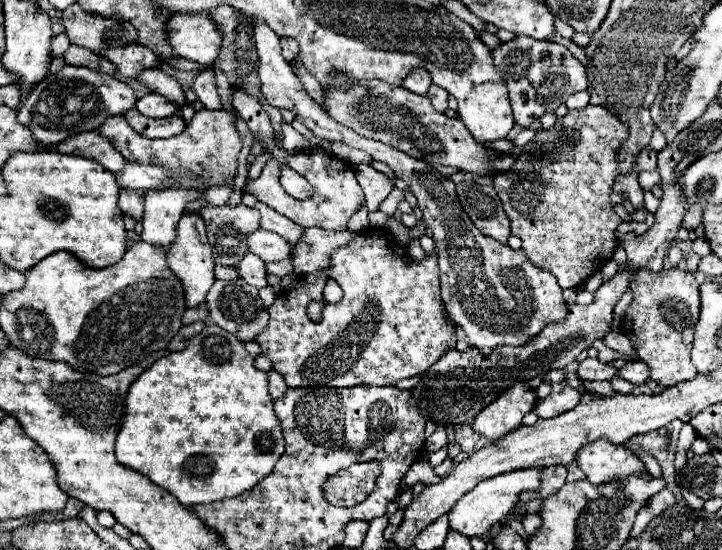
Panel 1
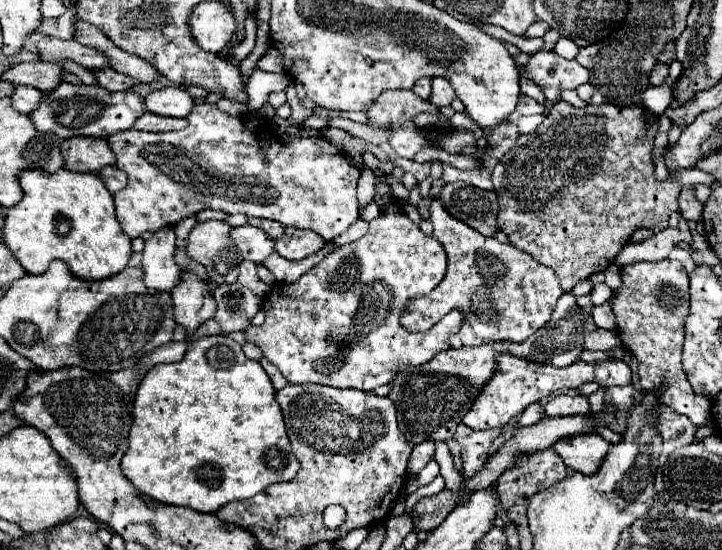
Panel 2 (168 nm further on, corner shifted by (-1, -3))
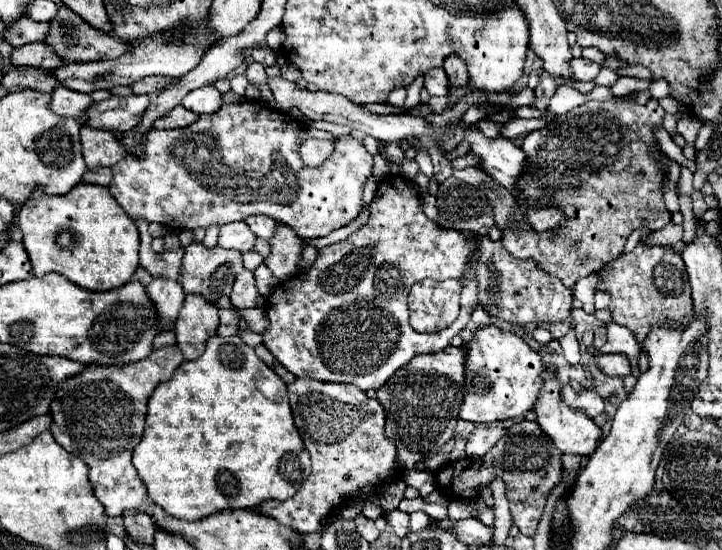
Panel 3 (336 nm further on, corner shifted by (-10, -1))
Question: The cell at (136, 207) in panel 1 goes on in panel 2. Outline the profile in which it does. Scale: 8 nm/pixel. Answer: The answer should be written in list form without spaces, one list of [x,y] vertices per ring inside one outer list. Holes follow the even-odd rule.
[[[213,103],[195,105],[189,113],[189,125],[181,131],[149,133],[149,131],[121,131],[107,139],[117,157],[115,167],[127,173],[127,187],[113,195],[117,221],[123,231],[135,239],[145,231],[157,231],[165,225],[177,225],[181,219],[191,217],[203,209],[223,213],[245,213],[249,217],[273,219],[295,229],[311,229],[325,241],[347,231],[359,219],[357,181],[361,169],[349,163],[345,151],[335,147],[323,137],[303,137],[295,141],[281,141],[269,129],[269,137],[253,133],[243,127],[241,117],[227,115]]]

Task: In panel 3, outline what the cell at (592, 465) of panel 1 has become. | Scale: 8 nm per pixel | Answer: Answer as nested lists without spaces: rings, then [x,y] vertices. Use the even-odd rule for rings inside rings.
[[[546,373],[546,375],[544,375],[544,391],[540,391],[540,397],[538,397],[536,405],[534,405],[534,413],[538,415],[538,417],[536,417],[536,423],[546,431],[546,435],[554,441],[554,445],[556,445],[562,453],[574,453],[574,455],[580,455],[580,457],[588,457],[588,455],[592,455],[592,453],[596,451],[596,447],[600,445],[602,429],[600,429],[590,417],[582,415],[582,411],[570,411],[570,409],[562,403],[562,399],[560,399],[560,385],[558,385],[558,381],[556,381],[556,377],[554,377],[552,373]]]

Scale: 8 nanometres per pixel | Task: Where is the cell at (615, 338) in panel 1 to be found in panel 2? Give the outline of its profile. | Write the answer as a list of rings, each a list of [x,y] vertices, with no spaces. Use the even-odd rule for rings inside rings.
[[[597,329],[589,333],[589,337],[585,337],[585,343],[583,343],[583,347],[589,351],[607,351],[607,349],[613,349],[615,345],[619,345],[619,337],[617,333],[607,329]]]

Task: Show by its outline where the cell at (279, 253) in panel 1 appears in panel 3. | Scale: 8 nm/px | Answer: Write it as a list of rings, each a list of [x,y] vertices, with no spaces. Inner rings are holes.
[[[240,221],[240,223],[226,223],[220,229],[218,245],[226,247],[226,249],[236,249],[236,251],[254,251],[256,239],[258,237],[250,231],[250,227],[244,221]]]

